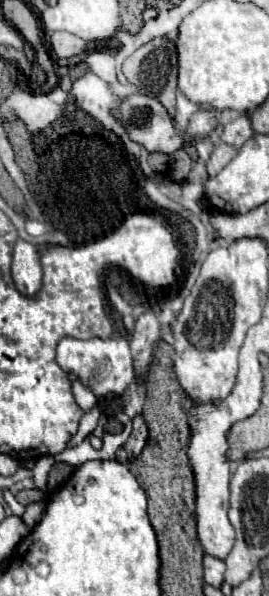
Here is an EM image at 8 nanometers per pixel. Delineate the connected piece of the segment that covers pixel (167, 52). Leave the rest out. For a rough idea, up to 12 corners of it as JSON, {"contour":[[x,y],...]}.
{"contour":[[155,38],[123,62],[125,78],[175,120],[177,52]]}

